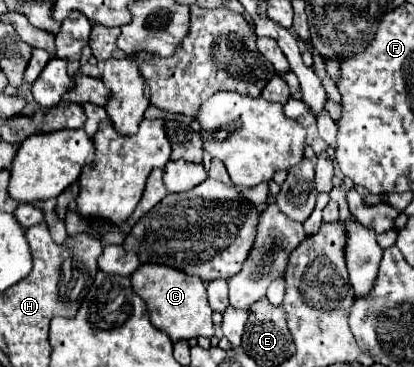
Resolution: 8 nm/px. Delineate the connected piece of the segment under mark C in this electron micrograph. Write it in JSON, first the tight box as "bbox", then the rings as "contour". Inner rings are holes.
{"bbox":[133,263,213,343],"contour":[[[145,263],[133,275],[133,291],[145,299],[151,315],[151,323],[169,335],[175,343],[179,339],[193,339],[193,337],[213,337],[213,321],[211,321],[211,307],[205,293],[205,283],[199,277],[183,275],[183,271],[175,271],[171,267]]]}

